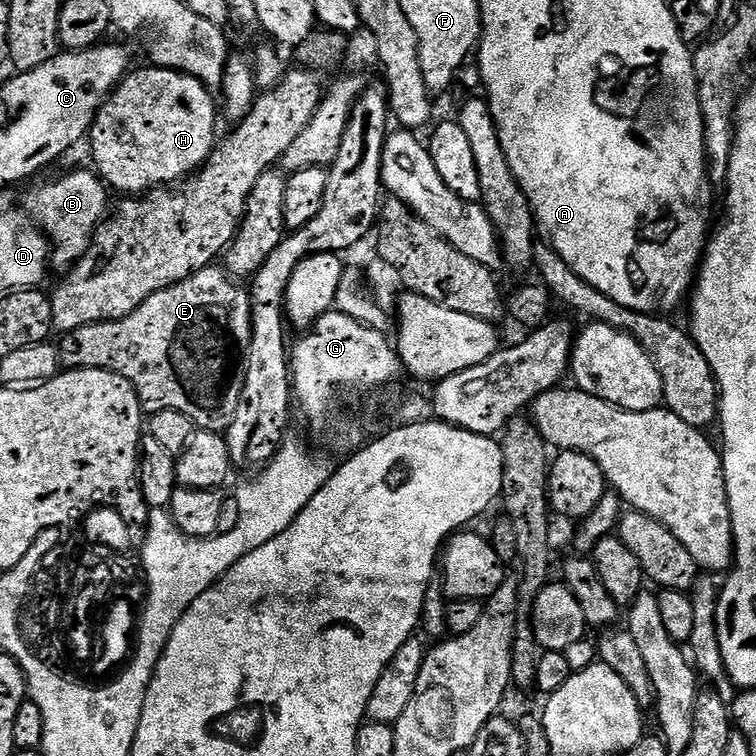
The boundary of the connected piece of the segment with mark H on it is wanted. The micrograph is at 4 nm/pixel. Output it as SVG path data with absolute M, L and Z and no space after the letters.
M147 66L148 68L137 67L135 70L129 71L128 75L116 85L116 88L109 94L108 99L104 101L104 105L96 112L96 117L90 129L90 141L92 140L92 160L96 163L95 171L109 189L124 192L120 194L147 194L161 186L172 186L177 182L183 181L192 175L208 161L208 155L212 153L213 148L218 143L218 135L216 136L216 116L218 120L218 104L212 101L213 93L210 89L199 81L198 78L192 77L188 73L177 72L170 68L157 68L155 66Z

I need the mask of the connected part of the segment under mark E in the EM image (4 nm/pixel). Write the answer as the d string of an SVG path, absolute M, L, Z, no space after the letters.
M209 266L198 270L193 276L178 282L174 286L163 288L154 294L150 294L150 298L146 298L146 302L142 302L142 306L138 306L138 310L134 310L126 318L98 322L90 326L82 326L73 332L63 333L59 337L60 340L58 340L61 365L68 370L74 368L101 368L107 372L117 372L119 376L126 378L134 386L145 413L151 414L162 410L174 410L175 412L186 414L186 418L190 418L197 429L205 432L227 433L230 422L234 422L234 414L238 414L238 406L240 405L242 390L246 382L248 351L252 341L252 297L247 287L239 288L235 283L239 284L223 267Z

